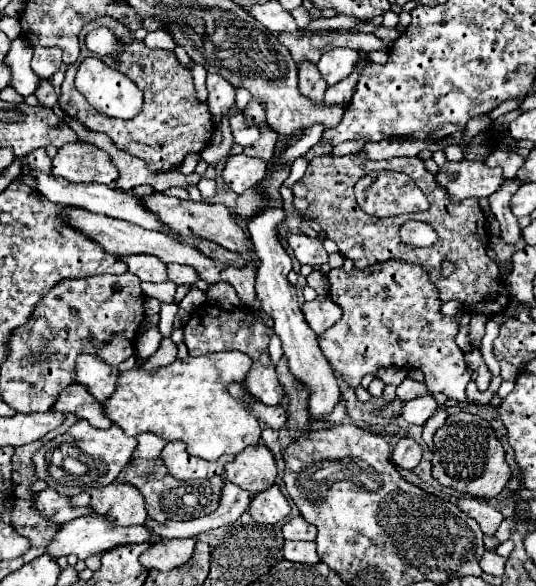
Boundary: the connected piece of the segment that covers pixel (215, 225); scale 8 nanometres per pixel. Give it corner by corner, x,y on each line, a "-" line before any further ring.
161,192
151,194
151,196
141,196
141,204
147,210
151,210
153,214
157,214
157,218
161,218
161,224
165,224
169,230
173,230
173,234
181,236
183,240
187,240
189,236
197,236
197,238
203,238
203,240
211,240
211,242
215,242
215,244
219,244
219,246
223,246
231,252
239,252
239,254
247,252
245,242
249,240
249,236
237,226
231,212
221,204
179,200
179,198
165,196

